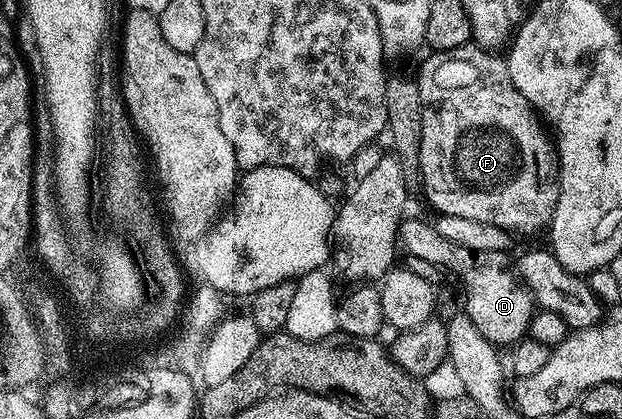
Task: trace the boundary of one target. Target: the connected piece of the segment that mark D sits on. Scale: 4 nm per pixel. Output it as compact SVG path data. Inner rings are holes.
M411 218L401 223L399 239L405 253L429 258L441 256L438 260L440 268L460 275L460 284L464 287L463 311L468 313L470 322L478 326L482 338L497 346L503 344L512 346L525 339L534 315L534 299L531 289L514 271L513 261L512 264L508 261L507 251L471 252L442 238L436 228L429 223L419 224Z

